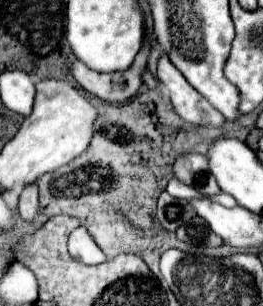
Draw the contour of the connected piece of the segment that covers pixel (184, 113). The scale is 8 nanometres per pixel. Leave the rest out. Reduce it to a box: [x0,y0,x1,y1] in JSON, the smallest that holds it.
[157,53,225,127]

